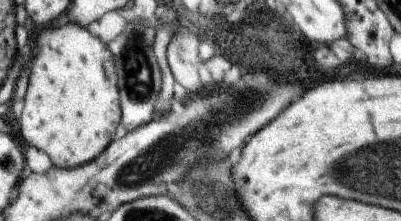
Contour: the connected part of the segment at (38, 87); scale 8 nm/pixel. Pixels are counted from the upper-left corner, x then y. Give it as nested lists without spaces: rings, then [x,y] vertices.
[[[77,22],[42,29],[37,37],[40,50],[31,67],[26,93],[26,106],[19,121],[20,135],[26,145],[35,145],[49,153],[57,167],[79,167],[100,157],[113,140],[122,118],[122,101],[119,101],[119,74],[114,53],[106,40],[91,35],[91,31]]]

